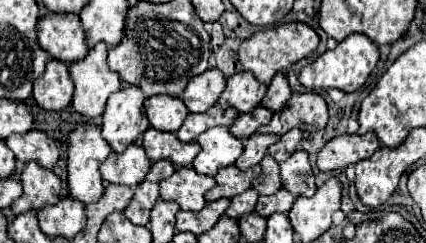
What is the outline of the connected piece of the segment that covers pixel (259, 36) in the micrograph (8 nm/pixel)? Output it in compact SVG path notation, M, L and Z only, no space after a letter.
M301 22L281 24L277 28L255 32L251 38L247 38L239 46L239 62L241 62L243 70L253 72L257 80L261 80L263 84L269 86L271 78L277 72L287 72L295 62L307 58L317 48L317 44L319 44L319 36L307 24L301 24Z

